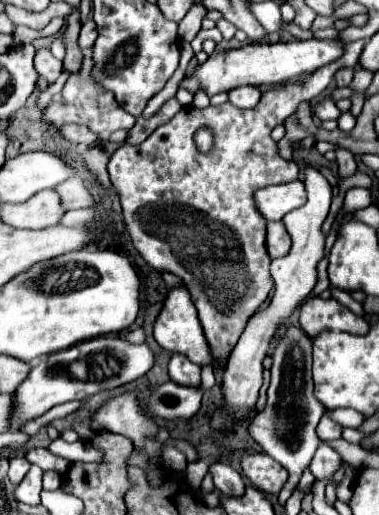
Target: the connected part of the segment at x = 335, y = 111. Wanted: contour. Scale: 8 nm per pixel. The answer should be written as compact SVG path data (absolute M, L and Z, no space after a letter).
M325 98L317 108L315 108L315 116L321 120L337 120L341 116L341 110L335 106L335 102L331 98Z

